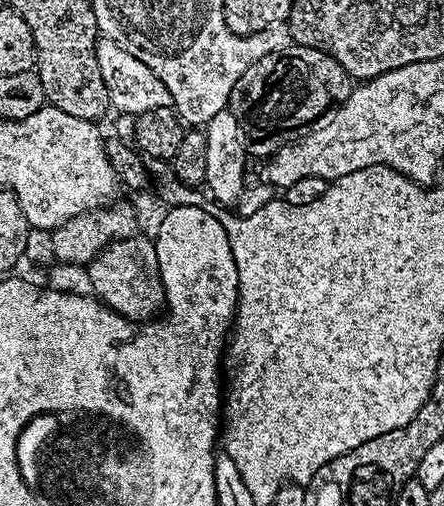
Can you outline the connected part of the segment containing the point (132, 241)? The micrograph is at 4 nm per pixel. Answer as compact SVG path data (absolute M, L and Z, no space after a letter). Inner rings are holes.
M136 235L112 241L85 266L89 280L93 283L94 296L116 313L136 323L154 318L164 308L163 284L157 263L157 251L150 236Z

